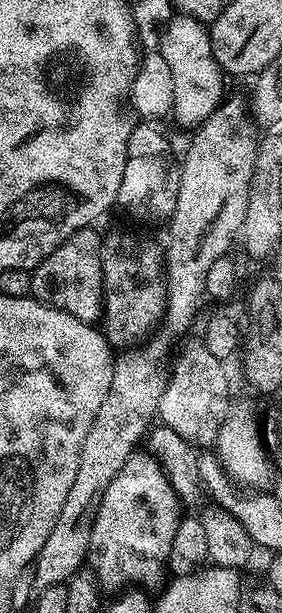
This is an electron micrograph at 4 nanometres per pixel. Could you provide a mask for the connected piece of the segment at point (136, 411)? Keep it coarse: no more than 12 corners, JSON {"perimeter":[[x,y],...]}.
{"perimeter":[[228,96],[184,154],[163,251],[165,335],[125,349],[31,571],[87,563],[110,480],[157,421],[206,272],[246,216],[258,145]]}

